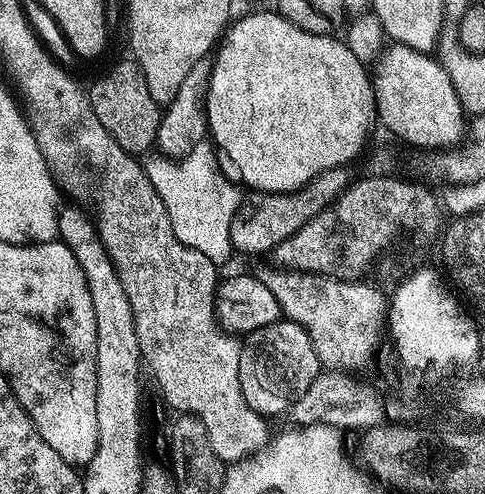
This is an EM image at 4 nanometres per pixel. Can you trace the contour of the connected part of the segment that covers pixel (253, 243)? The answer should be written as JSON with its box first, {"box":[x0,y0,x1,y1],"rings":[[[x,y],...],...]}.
{"box":[231,166,353,255],"rings":[[[338,166],[329,172],[321,172],[308,186],[302,186],[292,194],[260,194],[254,195],[252,202],[244,201],[231,222],[231,245],[243,254],[270,255],[293,232],[305,228],[321,211],[327,210],[338,200],[353,182],[347,166]]]}

